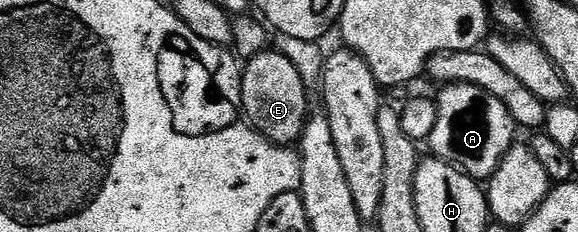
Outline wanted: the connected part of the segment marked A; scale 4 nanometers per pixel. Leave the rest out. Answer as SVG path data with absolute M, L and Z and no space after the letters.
M450 83L442 86L440 91L441 95L436 96L437 120L435 121L435 129L427 140L427 147L433 150L430 152L436 158L445 163L453 164L454 167L464 171L472 179L487 181L495 173L499 161L503 161L503 157L509 152L509 148L514 146L513 131L515 132L515 124L511 113L507 113L507 109L503 105L503 101L499 101L499 97L495 97L475 85Z

